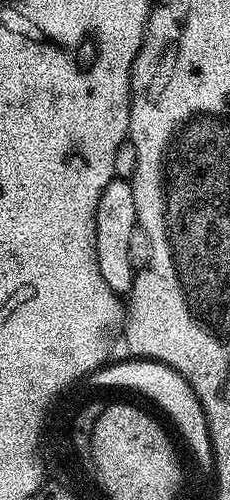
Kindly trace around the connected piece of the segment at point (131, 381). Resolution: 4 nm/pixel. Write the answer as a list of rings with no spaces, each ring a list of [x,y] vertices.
[[[131,358],[129,362],[119,362],[113,365],[109,373],[106,374],[106,382],[115,388],[127,388],[133,390],[143,397],[155,402],[155,406],[161,410],[167,408],[169,412],[175,414],[179,426],[183,428],[185,434],[191,438],[191,446],[199,456],[199,462],[203,468],[211,468],[213,461],[211,435],[208,432],[207,416],[200,400],[196,397],[196,392],[189,382],[185,381],[181,375],[177,374],[172,367],[165,366],[156,360],[145,360],[142,358]]]

